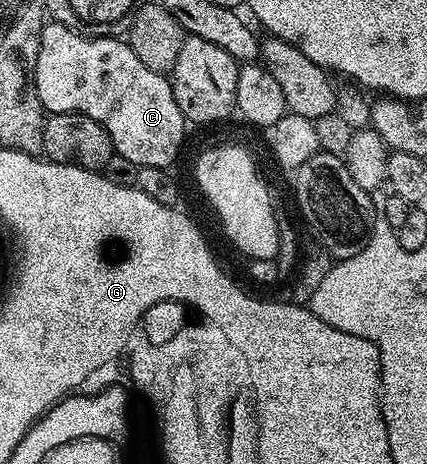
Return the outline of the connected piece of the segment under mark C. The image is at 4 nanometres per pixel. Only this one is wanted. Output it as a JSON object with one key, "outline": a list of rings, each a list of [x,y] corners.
{"outline":[[[53,20],[47,21],[44,32],[40,36],[40,56],[36,56],[33,86],[39,94],[39,100],[42,101],[42,107],[46,112],[50,114],[83,114],[92,120],[96,120],[96,124],[100,124],[108,132],[108,136],[114,145],[114,153],[124,156],[124,160],[132,160],[132,164],[136,164],[138,167],[161,166],[170,168],[174,166],[178,141],[182,139],[182,135],[188,132],[187,120],[180,112],[180,104],[176,104],[169,77],[165,74],[152,72],[152,68],[148,68],[148,64],[144,64],[144,60],[140,60],[140,56],[136,56],[136,52],[132,52],[129,41],[122,39],[121,42],[118,36],[83,36],[77,30],[68,28],[64,24]]]}

